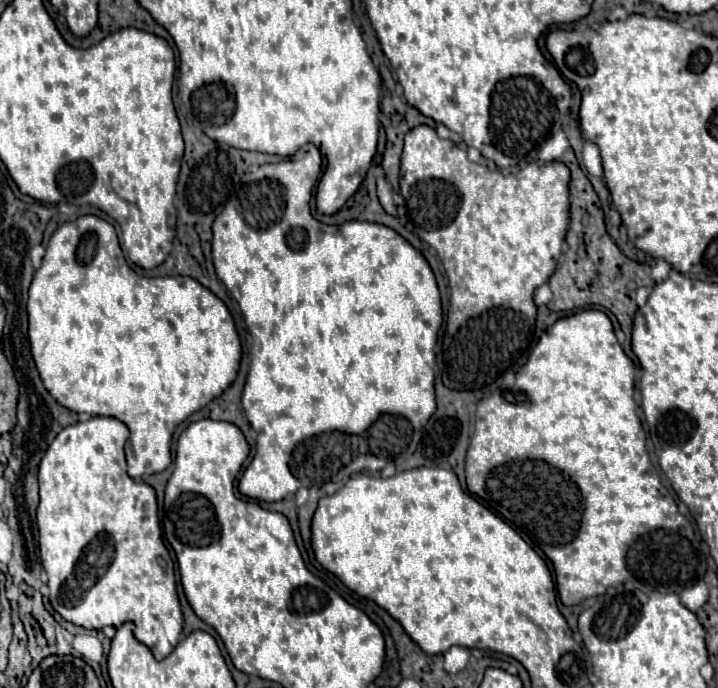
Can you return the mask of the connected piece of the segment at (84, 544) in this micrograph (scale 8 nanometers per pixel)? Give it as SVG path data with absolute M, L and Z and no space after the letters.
M92 416L86 422L66 426L48 446L40 462L40 560L48 574L50 602L62 618L84 626L102 630L106 626L120 628L124 622L158 620L162 634L134 634L144 642L156 660L166 658L180 640L184 616L176 592L174 562L162 542L158 520L156 492L144 482L136 482L126 472L124 444L128 440L124 422L110 416Z

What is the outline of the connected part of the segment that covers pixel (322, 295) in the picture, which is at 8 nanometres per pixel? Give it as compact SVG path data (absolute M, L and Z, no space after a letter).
M320 152L308 154L296 160L284 160L278 164L262 164L242 176L242 188L234 200L226 204L226 208L216 216L212 224L212 260L218 278L228 288L232 298L240 304L246 326L252 334L252 352L250 352L250 372L246 378L246 386L242 392L242 406L248 414L252 428L258 432L256 440L256 456L252 458L250 466L244 470L238 490L244 496L264 500L264 502L278 502L288 494L294 494L298 488L320 488L326 482L344 482L354 472L364 470L380 470L386 462L404 460L414 454L424 426L428 424L430 416L436 412L436 398L434 398L434 346L438 338L438 330L442 326L442 304L440 292L436 286L434 272L426 258L398 232L388 226L374 224L374 222L344 222L340 226L322 224L312 218L310 198L312 188L322 172L322 156Z

